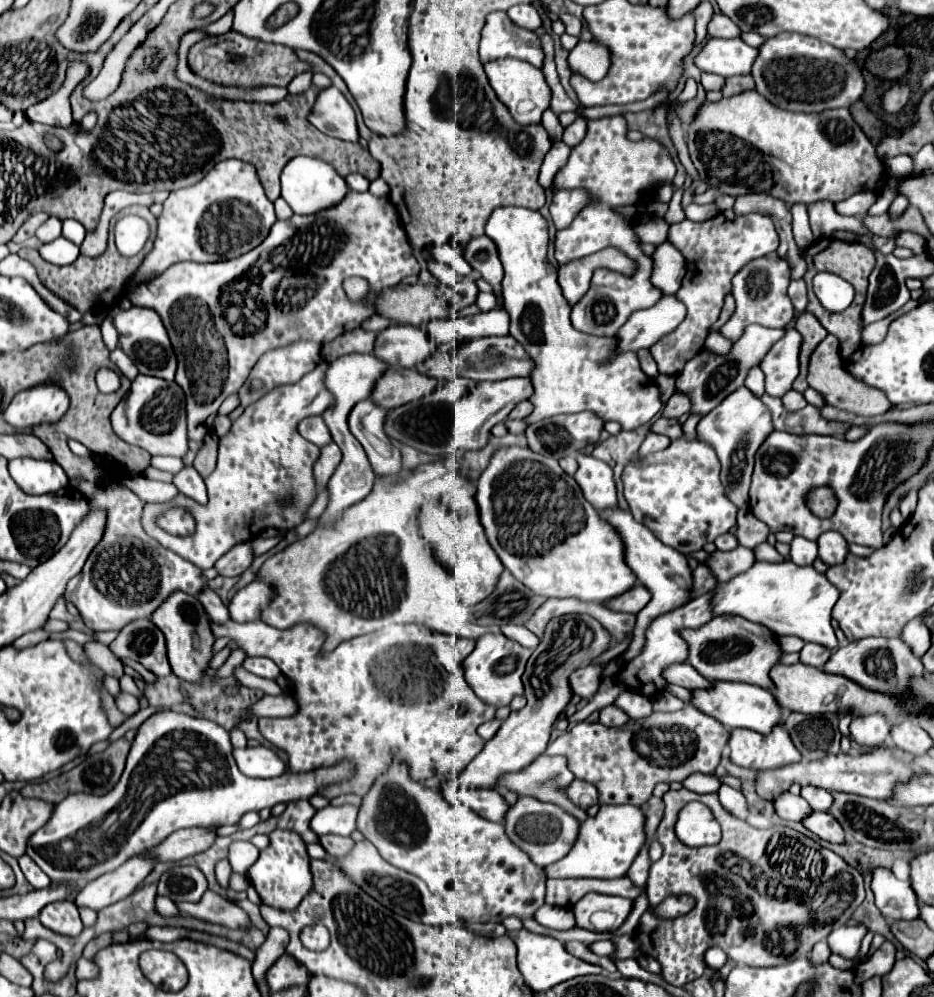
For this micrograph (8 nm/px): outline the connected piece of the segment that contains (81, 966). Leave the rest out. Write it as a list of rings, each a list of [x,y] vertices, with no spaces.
[[[81,957],[81,959],[77,961],[77,969],[75,969],[77,981],[81,981],[81,979],[93,979],[95,975],[97,975],[97,965]]]

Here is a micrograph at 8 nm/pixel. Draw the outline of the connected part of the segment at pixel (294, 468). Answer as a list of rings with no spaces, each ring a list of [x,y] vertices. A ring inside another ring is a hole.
[[[321,363],[293,385],[271,389],[259,401],[247,405],[243,415],[233,421],[231,431],[219,439],[217,467],[205,479],[209,503],[201,505],[183,493],[175,497],[175,505],[185,505],[197,521],[197,531],[191,537],[171,537],[155,525],[155,517],[167,503],[145,503],[141,517],[145,533],[199,569],[209,569],[229,549],[253,539],[265,527],[293,529],[301,525],[315,501],[313,463],[321,451],[297,433],[297,425],[305,417],[321,415],[331,405],[331,393],[323,389],[323,369],[327,369],[327,363]],[[285,499],[287,507],[279,505]]]

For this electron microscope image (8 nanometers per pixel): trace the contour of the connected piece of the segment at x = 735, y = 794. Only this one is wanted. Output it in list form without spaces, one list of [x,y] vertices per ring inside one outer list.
[[[721,785],[721,787],[719,787],[719,801],[721,801],[721,805],[723,805],[727,811],[731,811],[735,817],[747,819],[747,813],[749,813],[749,811],[747,811],[745,797],[743,797],[741,791],[737,791],[737,789],[729,787],[729,785]]]

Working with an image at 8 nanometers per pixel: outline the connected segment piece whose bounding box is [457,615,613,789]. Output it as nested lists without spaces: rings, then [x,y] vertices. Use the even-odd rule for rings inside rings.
[[[561,615],[553,617],[547,623],[545,635],[541,637],[539,647],[533,651],[533,655],[527,661],[527,669],[523,673],[523,685],[525,685],[525,697],[527,705],[521,711],[511,713],[495,737],[485,743],[483,751],[457,775],[459,783],[463,787],[477,787],[477,789],[491,789],[495,787],[495,777],[511,771],[525,769],[533,759],[537,759],[547,743],[551,729],[559,715],[565,711],[567,703],[573,697],[569,675],[585,665],[589,665],[593,659],[597,659],[601,653],[609,649],[613,641],[613,635],[593,617],[589,615]]]

